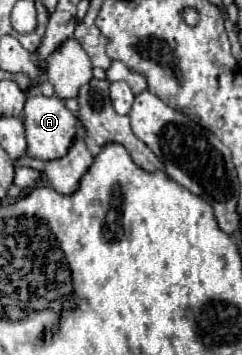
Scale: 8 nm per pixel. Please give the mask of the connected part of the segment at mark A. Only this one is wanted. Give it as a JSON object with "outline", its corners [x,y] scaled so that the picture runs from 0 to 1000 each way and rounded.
{"outline":[[[186,268],[112,273],[103,313],[95,313],[95,346],[103,346],[103,369],[112,369],[112,431],[169,454],[244,448],[269,431],[285,431],[285,420],[326,375],[318,324],[293,318],[244,273],[186,273]]]}

